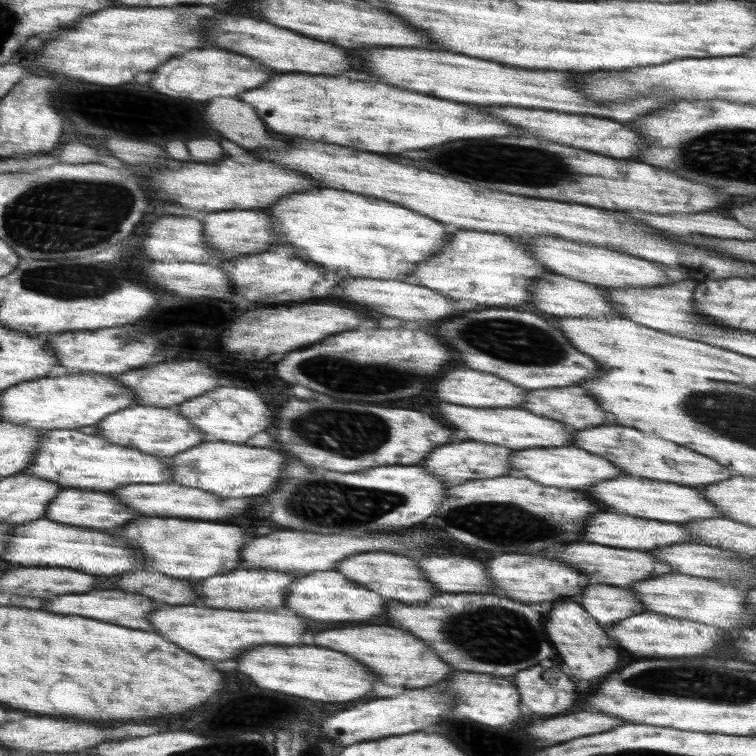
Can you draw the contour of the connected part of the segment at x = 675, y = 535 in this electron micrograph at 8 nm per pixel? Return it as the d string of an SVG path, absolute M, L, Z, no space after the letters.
M606 512L606 514L596 516L596 520L592 520L592 528L588 528L588 542L616 546L616 548L652 550L652 548L662 548L662 546L672 546L672 544L694 542L694 538L682 524L666 524L660 520L644 520L644 518L634 518L628 514Z

